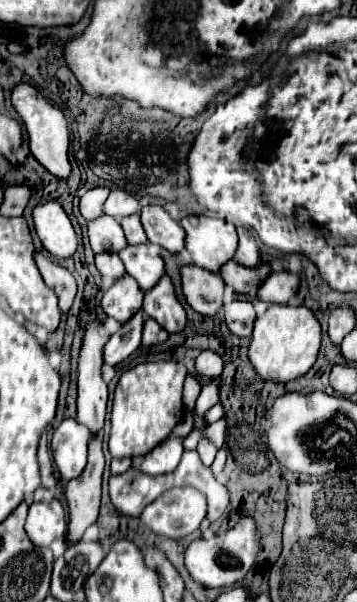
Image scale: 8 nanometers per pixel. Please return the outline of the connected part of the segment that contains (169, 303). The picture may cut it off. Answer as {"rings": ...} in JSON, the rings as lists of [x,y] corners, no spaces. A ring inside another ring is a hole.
{"rings":[[[164,276],[154,288],[150,288],[146,292],[142,310],[146,312],[146,316],[154,318],[170,334],[180,332],[186,326],[186,312],[184,312],[182,304],[178,302],[174,284],[168,276]]]}

